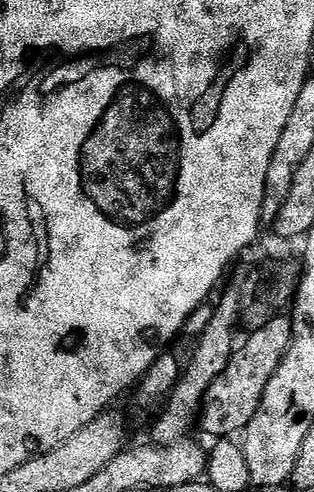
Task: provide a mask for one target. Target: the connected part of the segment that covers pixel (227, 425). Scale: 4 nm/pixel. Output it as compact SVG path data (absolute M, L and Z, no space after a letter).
M269 316L248 337L248 342L241 344L230 359L230 367L210 383L210 391L206 391L204 402L198 418L199 428L204 428L212 439L232 439L243 434L244 428L254 419L258 407L262 403L262 395L266 395L266 387L270 379L274 379L274 371L282 363L286 351L292 342L292 319Z

